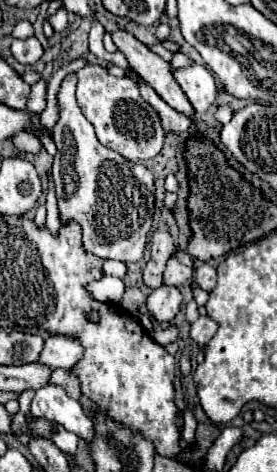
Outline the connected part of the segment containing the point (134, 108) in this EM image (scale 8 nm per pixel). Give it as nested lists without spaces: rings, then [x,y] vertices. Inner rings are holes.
[[[88,62],[84,68],[76,72],[76,100],[78,108],[86,116],[86,120],[94,126],[96,136],[102,146],[108,146],[122,154],[126,160],[138,162],[154,158],[166,140],[166,132],[160,124],[158,112],[140,96],[138,86],[132,78],[116,78],[108,72],[102,64]],[[114,112],[116,112],[116,126],[114,126]],[[148,128],[148,136],[146,136]]]

